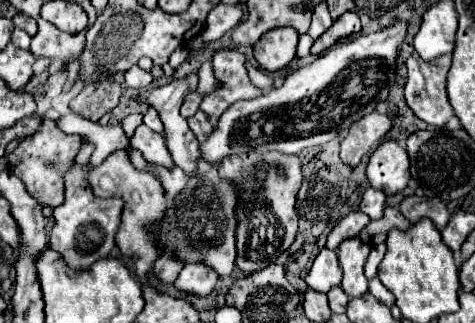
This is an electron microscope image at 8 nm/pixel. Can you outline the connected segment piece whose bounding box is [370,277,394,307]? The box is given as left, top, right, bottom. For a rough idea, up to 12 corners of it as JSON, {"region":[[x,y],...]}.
{"region":[[370,279],[370,293],[382,305],[392,307],[394,295],[380,283]]}

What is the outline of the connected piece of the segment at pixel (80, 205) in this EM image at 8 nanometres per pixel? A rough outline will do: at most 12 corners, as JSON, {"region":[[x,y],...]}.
{"region":[[64,175],[50,247],[74,271],[110,255],[124,201]]}

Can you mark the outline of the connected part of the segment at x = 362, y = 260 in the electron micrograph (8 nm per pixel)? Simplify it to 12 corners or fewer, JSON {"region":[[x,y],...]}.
{"region":[[358,237],[338,247],[342,289],[350,297],[368,293],[364,265],[370,247]]}

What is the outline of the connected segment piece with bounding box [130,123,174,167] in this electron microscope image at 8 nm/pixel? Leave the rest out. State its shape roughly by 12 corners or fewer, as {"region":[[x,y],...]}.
{"region":[[144,123],[130,145],[156,165],[172,167],[164,137]]}

